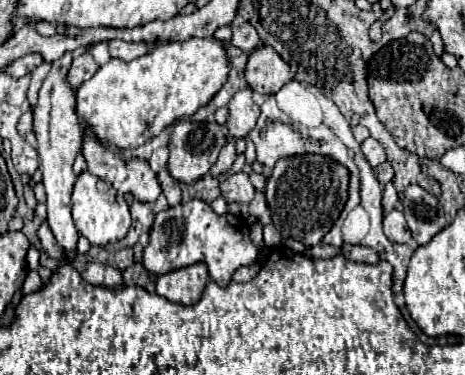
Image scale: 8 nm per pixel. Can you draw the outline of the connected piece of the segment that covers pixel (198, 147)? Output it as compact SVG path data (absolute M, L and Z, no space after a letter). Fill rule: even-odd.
M191 120L177 122L173 126L173 134L169 142L169 164L167 164L169 174L179 182L193 184L195 180L203 178L209 172L225 142L227 142L225 128L217 122L191 122Z

